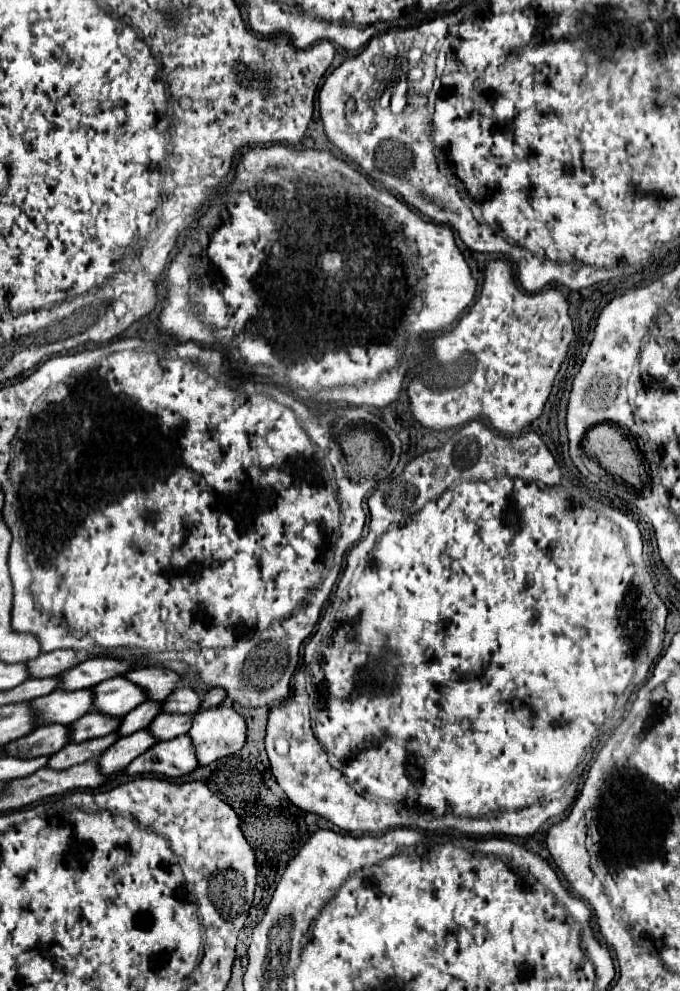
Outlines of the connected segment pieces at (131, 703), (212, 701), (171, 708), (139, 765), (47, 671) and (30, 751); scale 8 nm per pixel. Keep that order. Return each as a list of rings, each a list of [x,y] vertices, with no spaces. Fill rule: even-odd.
[[[123,676],[101,682],[99,686],[93,688],[93,692],[95,692],[95,708],[103,714],[119,718],[147,700],[145,690]]]
[[[213,688],[213,690],[209,690],[209,692],[205,694],[205,698],[203,698],[203,708],[219,706],[219,704],[223,704],[225,698],[227,698],[225,690],[221,690],[221,688]]]
[[[177,688],[163,702],[163,712],[177,712],[177,714],[195,716],[199,710],[201,710],[201,698],[191,688]]]
[[[179,736],[167,742],[157,742],[157,746],[149,748],[145,754],[137,756],[125,772],[135,774],[163,774],[169,778],[179,778],[199,768],[195,758],[193,742],[189,736]]]
[[[55,650],[41,654],[41,658],[29,660],[27,668],[33,672],[31,676],[35,678],[47,678],[47,676],[57,676],[69,670],[73,664],[77,664],[77,652],[75,650]]]
[[[45,724],[27,734],[25,738],[13,740],[7,744],[7,754],[17,758],[35,758],[35,756],[53,756],[63,746],[69,744],[69,726],[63,724]]]

